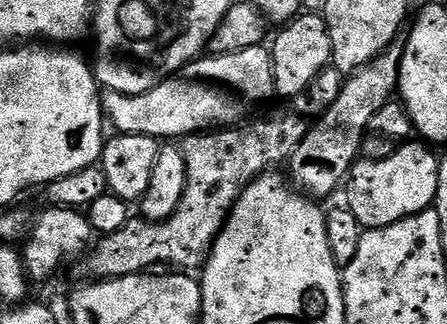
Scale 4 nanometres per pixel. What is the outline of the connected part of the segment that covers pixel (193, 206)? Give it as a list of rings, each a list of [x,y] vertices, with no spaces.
[[[323,69],[318,79],[314,79],[314,83],[310,83],[304,93],[295,97],[297,110],[272,109],[265,117],[260,117],[257,121],[249,120],[239,127],[201,131],[183,138],[186,191],[182,191],[182,199],[174,215],[170,215],[170,219],[165,221],[130,219],[118,231],[103,234],[83,254],[79,262],[81,271],[88,279],[103,283],[152,271],[157,267],[175,267],[180,271],[199,270],[212,254],[212,244],[216,242],[216,236],[222,231],[228,212],[232,210],[244,188],[261,173],[280,167],[283,161],[285,164],[291,158],[292,152],[300,146],[310,128],[310,121],[304,117],[316,119],[323,115],[334,103],[334,99],[338,99],[345,80],[345,74],[337,69]]]

